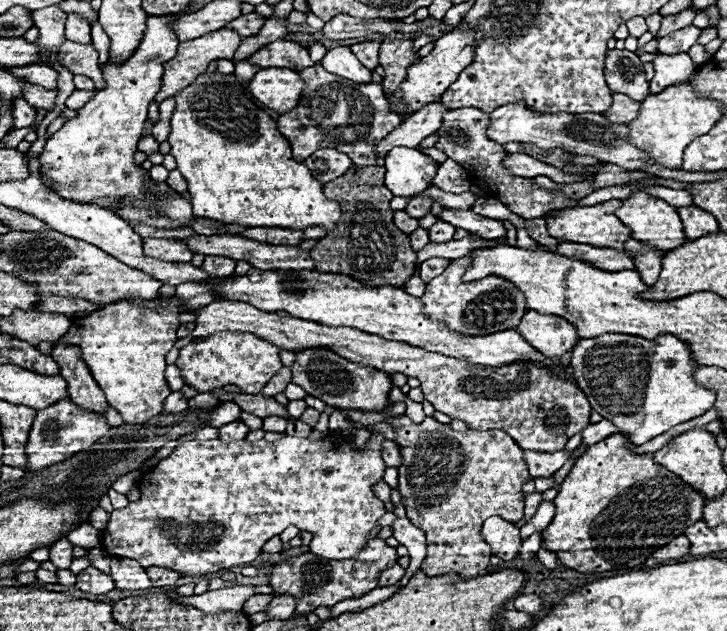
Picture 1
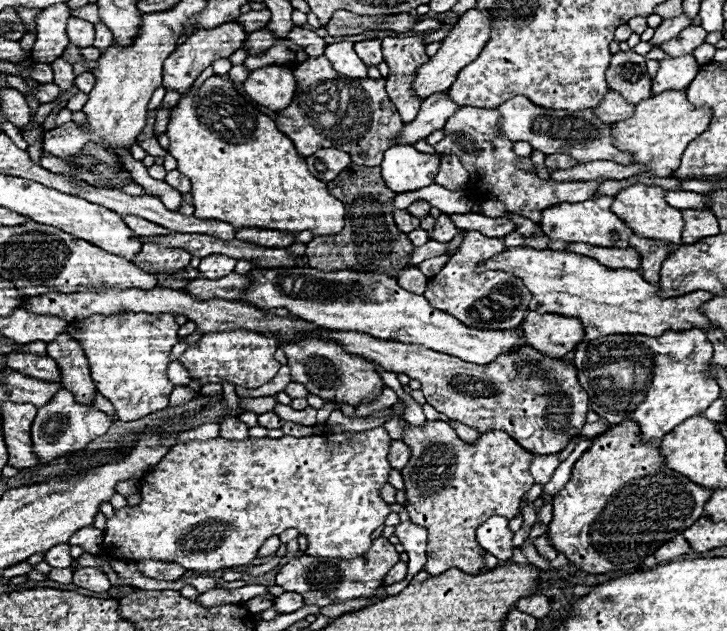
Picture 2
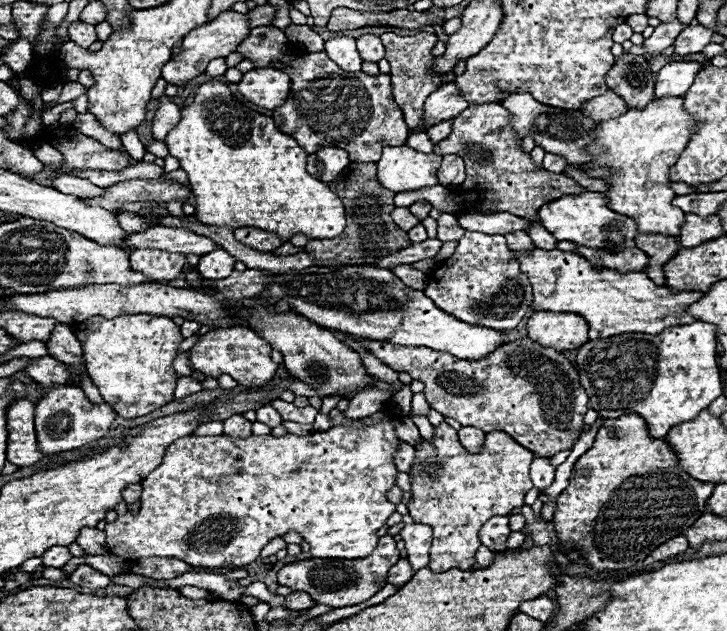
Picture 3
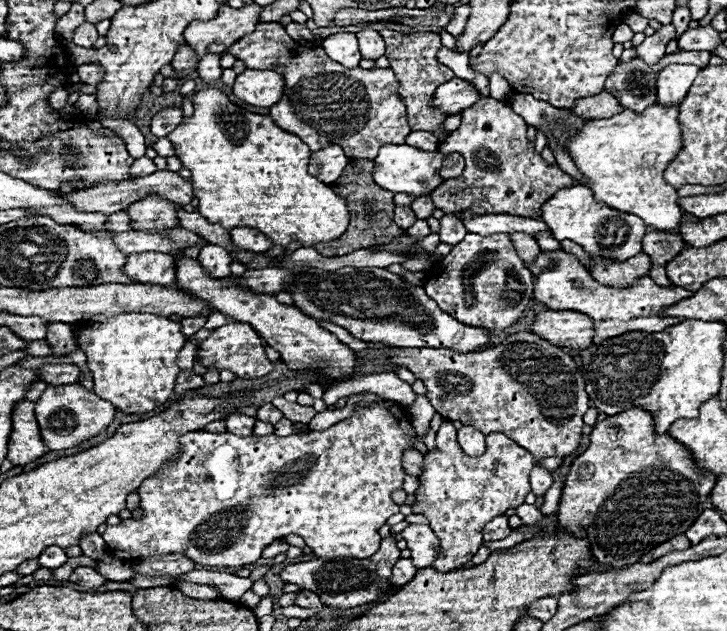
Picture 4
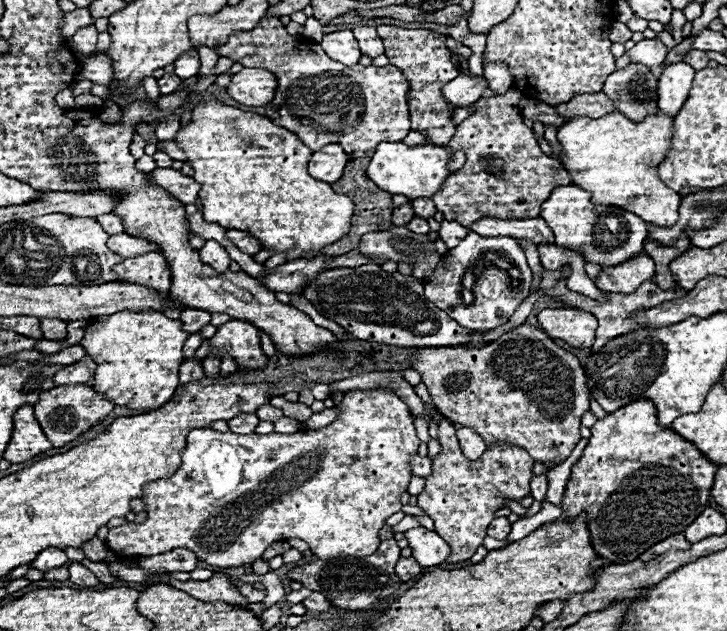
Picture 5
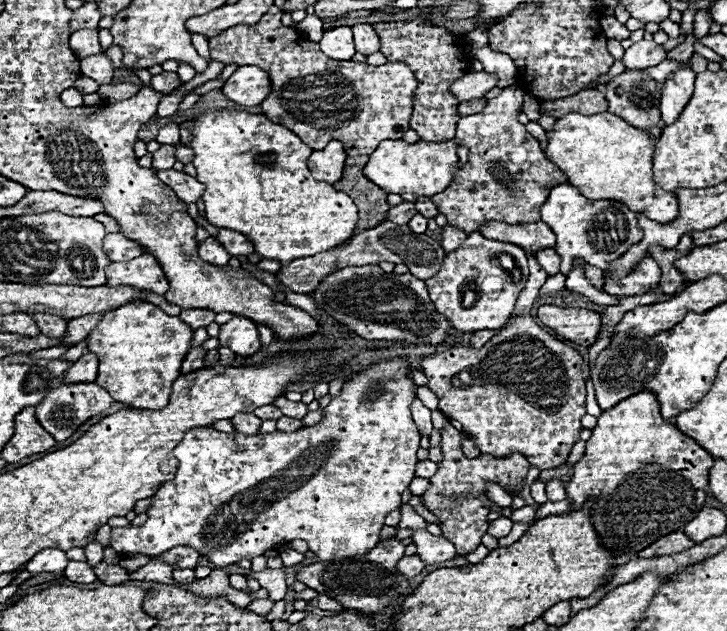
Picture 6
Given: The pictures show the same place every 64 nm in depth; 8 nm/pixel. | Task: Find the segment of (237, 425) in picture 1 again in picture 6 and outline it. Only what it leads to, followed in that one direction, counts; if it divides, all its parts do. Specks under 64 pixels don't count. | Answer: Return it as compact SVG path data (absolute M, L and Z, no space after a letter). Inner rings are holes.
M234 416L232 424L240 434L258 434L262 420L258 416Z

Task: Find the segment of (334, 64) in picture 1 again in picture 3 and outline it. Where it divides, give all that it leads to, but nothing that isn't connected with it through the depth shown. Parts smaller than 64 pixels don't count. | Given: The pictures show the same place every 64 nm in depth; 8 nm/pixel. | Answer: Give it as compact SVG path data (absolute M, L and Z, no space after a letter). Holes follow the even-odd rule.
M340 36L324 42L324 52L346 72L360 72L362 58L356 50L356 40L350 36Z

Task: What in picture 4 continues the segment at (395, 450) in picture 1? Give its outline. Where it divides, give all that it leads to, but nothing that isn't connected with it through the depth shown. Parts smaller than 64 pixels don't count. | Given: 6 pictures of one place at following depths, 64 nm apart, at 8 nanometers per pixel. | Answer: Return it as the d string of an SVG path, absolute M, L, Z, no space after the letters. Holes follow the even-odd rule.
M418 450L406 452L406 460L404 460L406 472L410 472L412 476L420 476L422 474L422 466L424 466L424 456Z

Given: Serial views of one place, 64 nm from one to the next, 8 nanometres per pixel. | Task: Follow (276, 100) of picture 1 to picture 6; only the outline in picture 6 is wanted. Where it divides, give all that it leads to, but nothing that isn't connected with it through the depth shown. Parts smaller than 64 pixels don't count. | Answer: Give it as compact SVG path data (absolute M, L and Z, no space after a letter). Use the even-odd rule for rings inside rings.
M238 66L238 70L222 86L222 94L240 106L258 106L270 92L270 80L256 66Z

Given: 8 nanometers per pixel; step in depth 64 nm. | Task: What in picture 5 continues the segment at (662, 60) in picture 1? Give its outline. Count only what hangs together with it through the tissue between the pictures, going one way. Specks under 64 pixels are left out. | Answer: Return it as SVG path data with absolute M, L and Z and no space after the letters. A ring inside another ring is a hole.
M684 62L664 68L658 82L658 108L662 114L676 116L680 112L680 108L688 100L694 74L696 70Z

